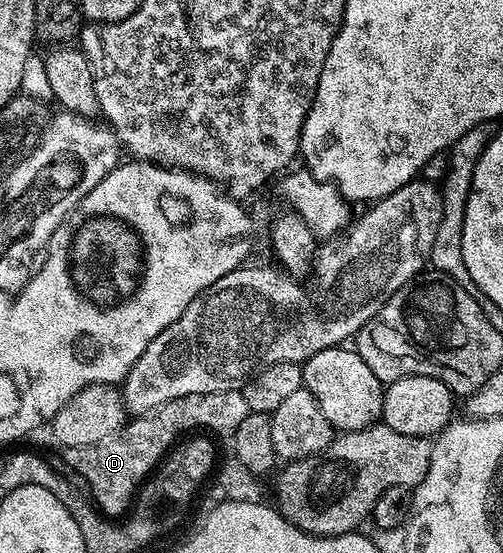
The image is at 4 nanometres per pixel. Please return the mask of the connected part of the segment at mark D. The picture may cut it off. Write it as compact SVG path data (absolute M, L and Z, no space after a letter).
M241 389L200 392L172 400L151 413L131 417L117 434L96 444L65 448L64 456L67 464L86 481L94 506L106 516L122 516L131 509L140 487L179 439L197 431L197 426L203 426L201 429L206 432L215 430L218 434L233 435L234 430L240 428L244 416L251 413Z

